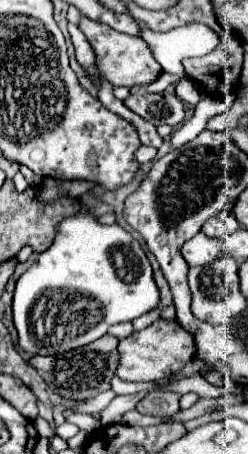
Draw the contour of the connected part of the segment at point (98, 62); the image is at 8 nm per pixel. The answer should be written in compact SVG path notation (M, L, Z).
M81 18L79 28L87 36L89 44L95 50L95 68L99 70L101 78L105 78L109 84L113 84L113 86L145 86L159 78L161 66L153 58L147 42L143 42L141 38L125 36L125 34L115 32L113 28L105 26L101 22L93 22L89 18Z

